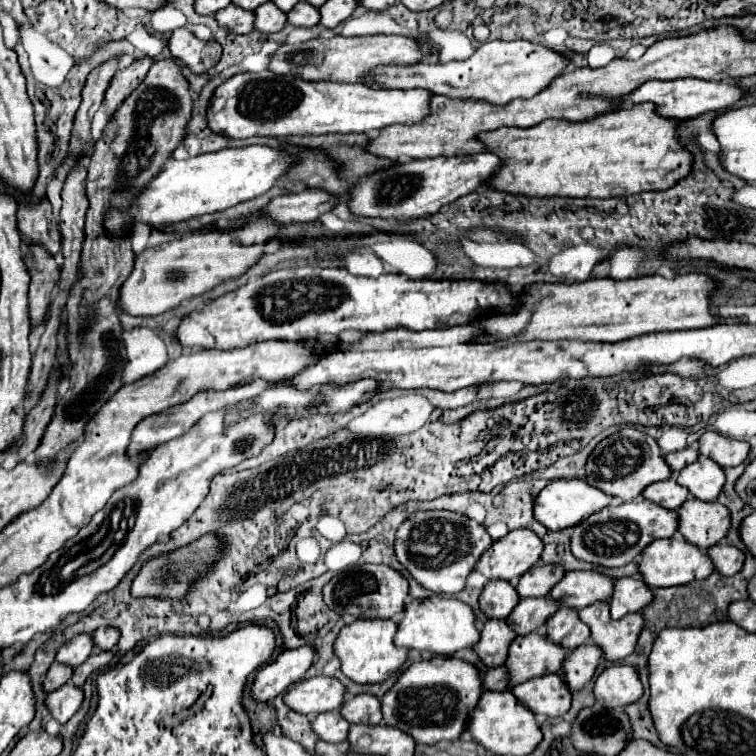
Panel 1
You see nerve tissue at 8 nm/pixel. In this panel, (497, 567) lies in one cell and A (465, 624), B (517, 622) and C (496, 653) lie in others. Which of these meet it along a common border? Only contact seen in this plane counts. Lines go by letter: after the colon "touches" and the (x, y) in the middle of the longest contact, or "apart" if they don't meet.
A: apart
B: apart
C: apart

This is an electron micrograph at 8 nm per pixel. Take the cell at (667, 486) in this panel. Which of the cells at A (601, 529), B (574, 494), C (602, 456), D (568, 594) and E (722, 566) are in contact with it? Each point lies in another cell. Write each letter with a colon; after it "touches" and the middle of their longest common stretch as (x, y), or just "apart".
A: touches (660, 505)
B: apart
C: touches (656, 481)
D: apart
E: apart

